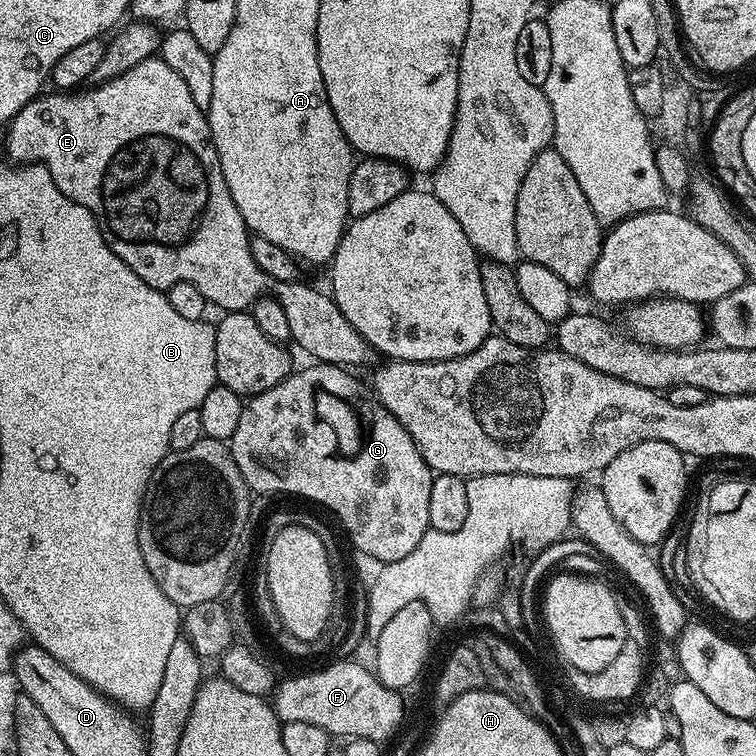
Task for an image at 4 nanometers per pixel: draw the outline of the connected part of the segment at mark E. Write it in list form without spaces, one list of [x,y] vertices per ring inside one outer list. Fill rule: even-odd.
[[[159,55],[150,57],[146,62],[138,62],[138,66],[126,70],[126,74],[118,74],[118,78],[89,87],[87,90],[52,90],[49,96],[41,94],[26,106],[22,106],[22,110],[18,110],[15,118],[8,121],[6,131],[8,137],[4,140],[4,148],[8,151],[7,159],[16,164],[44,164],[46,170],[50,170],[58,190],[62,190],[66,198],[86,206],[86,210],[94,214],[102,230],[102,238],[110,246],[110,250],[114,250],[114,254],[118,254],[118,258],[122,258],[122,262],[126,262],[126,266],[130,266],[130,270],[134,270],[134,274],[138,274],[142,282],[146,282],[152,288],[167,290],[174,286],[174,282],[185,280],[198,286],[198,290],[202,290],[209,305],[216,307],[217,304],[225,313],[251,309],[254,301],[269,291],[268,276],[260,269],[258,262],[254,262],[250,233],[244,225],[242,214],[238,214],[238,206],[234,206],[234,198],[230,198],[226,178],[222,178],[222,166],[218,162],[216,147],[208,129],[205,109],[200,108],[198,102],[194,102],[194,98],[190,98],[186,82],[182,82],[181,76],[170,66],[166,66],[166,62],[161,60]]]

